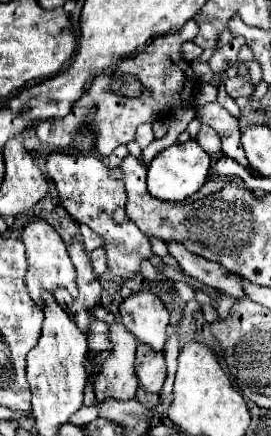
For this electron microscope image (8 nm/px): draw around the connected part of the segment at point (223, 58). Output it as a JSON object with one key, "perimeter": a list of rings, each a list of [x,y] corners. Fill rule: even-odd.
{"perimeter":[[[234,37],[228,45],[224,45],[222,49],[218,49],[218,51],[210,57],[210,61],[208,61],[210,69],[218,75],[218,73],[226,71],[228,67],[232,67],[232,65],[236,63],[236,57],[238,57],[238,51],[240,51],[242,45],[244,45],[244,37]]]}

